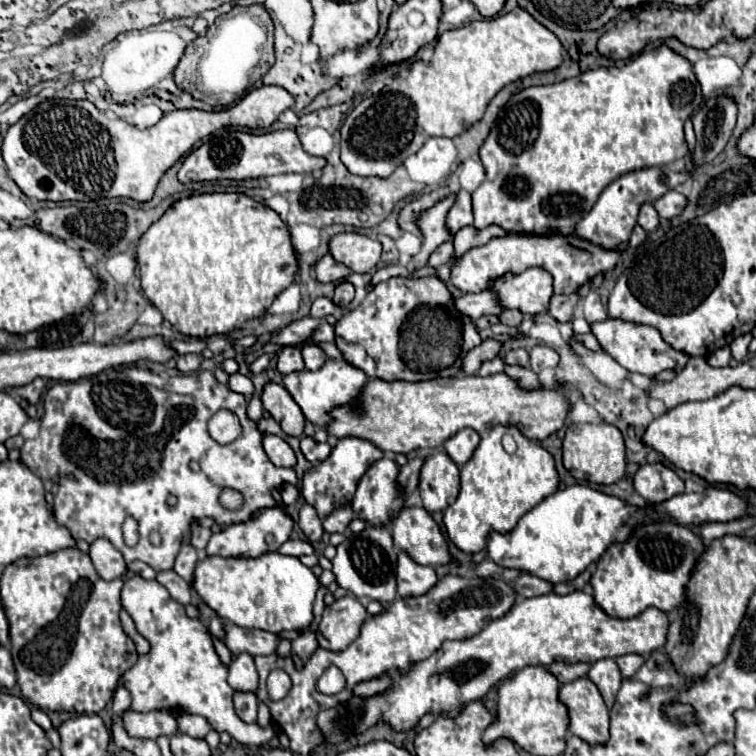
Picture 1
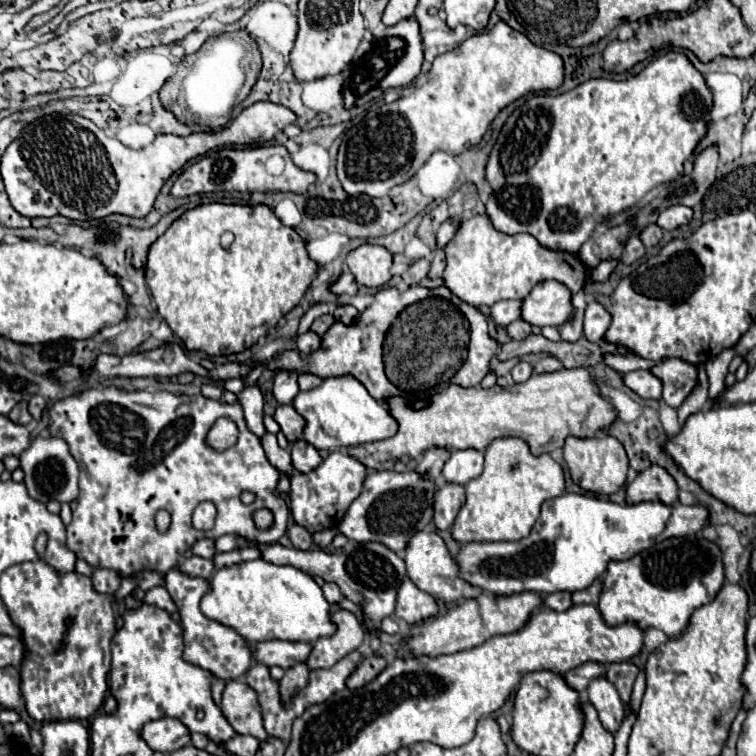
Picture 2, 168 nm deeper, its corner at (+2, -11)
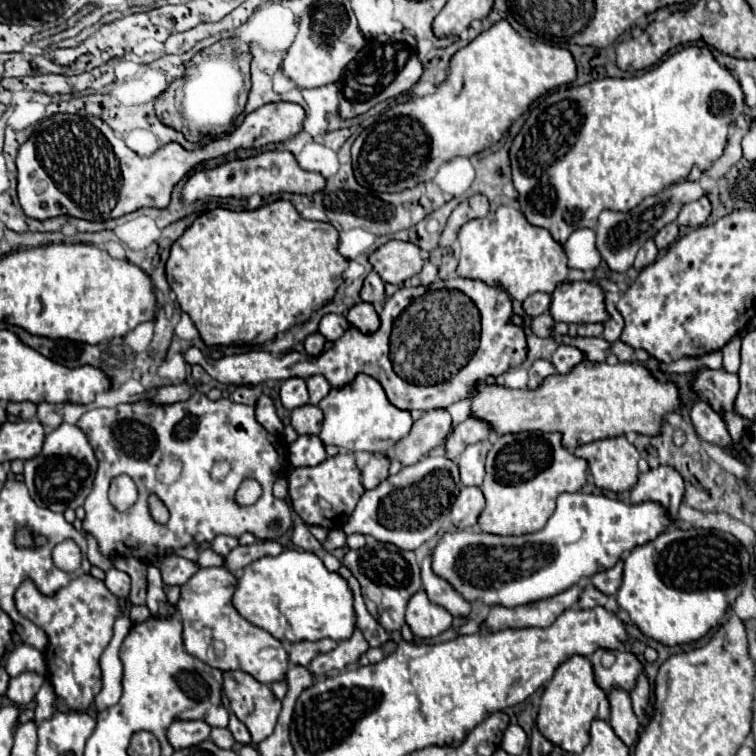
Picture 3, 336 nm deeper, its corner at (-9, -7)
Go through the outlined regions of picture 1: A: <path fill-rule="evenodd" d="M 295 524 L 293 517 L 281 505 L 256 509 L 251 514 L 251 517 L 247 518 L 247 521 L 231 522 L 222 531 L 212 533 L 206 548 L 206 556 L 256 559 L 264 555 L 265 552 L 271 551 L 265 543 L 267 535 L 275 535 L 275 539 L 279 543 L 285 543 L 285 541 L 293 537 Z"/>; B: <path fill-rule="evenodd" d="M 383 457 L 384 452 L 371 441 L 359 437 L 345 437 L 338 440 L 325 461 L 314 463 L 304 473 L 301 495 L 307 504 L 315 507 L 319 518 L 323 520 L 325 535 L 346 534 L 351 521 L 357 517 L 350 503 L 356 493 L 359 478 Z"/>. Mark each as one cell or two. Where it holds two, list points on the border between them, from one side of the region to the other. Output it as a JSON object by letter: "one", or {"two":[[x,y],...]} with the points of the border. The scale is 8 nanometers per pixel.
{"A":"one","B":{"two":[[349,504],[343,504],[335,508],[323,520]]}}

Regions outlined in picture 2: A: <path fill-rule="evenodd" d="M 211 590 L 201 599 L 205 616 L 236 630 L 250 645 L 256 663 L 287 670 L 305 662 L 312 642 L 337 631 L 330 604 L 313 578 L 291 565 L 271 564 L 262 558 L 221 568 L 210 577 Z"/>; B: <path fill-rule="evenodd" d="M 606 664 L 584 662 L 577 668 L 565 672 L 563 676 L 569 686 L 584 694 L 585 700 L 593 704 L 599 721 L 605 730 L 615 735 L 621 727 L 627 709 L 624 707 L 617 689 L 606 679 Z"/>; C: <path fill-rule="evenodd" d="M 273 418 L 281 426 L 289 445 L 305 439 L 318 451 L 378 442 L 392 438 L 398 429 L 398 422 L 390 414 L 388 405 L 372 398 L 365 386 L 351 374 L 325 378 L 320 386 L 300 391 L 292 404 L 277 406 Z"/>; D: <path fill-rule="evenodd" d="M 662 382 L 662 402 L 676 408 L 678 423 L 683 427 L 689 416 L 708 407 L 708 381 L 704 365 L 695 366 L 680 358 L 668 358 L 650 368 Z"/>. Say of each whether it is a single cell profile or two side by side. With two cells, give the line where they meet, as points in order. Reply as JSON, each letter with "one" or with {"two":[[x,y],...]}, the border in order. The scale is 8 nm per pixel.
{"A":{"two":[[311,643],[307,641],[268,639],[257,642],[253,646]]},"B":{"two":[[605,677],[594,678],[588,684],[584,694]]},"C":{"two":[[292,404],[305,422],[303,438]]},"D":{"two":[[698,367],[697,376],[699,383],[676,409]]}}

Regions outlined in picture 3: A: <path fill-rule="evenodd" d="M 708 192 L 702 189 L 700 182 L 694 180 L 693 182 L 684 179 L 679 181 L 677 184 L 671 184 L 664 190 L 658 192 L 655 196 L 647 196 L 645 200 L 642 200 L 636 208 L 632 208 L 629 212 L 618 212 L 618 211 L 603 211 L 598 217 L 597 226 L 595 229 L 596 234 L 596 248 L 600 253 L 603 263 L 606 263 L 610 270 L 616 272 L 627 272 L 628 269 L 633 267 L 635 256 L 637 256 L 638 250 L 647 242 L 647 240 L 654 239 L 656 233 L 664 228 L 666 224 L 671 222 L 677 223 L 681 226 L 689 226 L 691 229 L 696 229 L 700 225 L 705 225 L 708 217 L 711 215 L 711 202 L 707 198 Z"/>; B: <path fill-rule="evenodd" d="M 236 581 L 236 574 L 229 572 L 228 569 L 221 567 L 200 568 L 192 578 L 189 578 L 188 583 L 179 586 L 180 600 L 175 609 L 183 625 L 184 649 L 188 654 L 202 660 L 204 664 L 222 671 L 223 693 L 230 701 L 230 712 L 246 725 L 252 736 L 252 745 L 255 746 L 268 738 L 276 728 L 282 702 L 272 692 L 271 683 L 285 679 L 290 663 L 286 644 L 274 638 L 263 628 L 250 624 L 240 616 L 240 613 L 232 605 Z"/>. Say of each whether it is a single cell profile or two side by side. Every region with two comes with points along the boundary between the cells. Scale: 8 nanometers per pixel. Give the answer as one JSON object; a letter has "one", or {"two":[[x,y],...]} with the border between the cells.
{"A":{"two":[[706,196],[703,195],[698,199],[688,201],[679,210],[676,216],[677,222]]},"B":{"two":[[223,673],[240,669],[249,673],[260,682],[270,685]]}}

